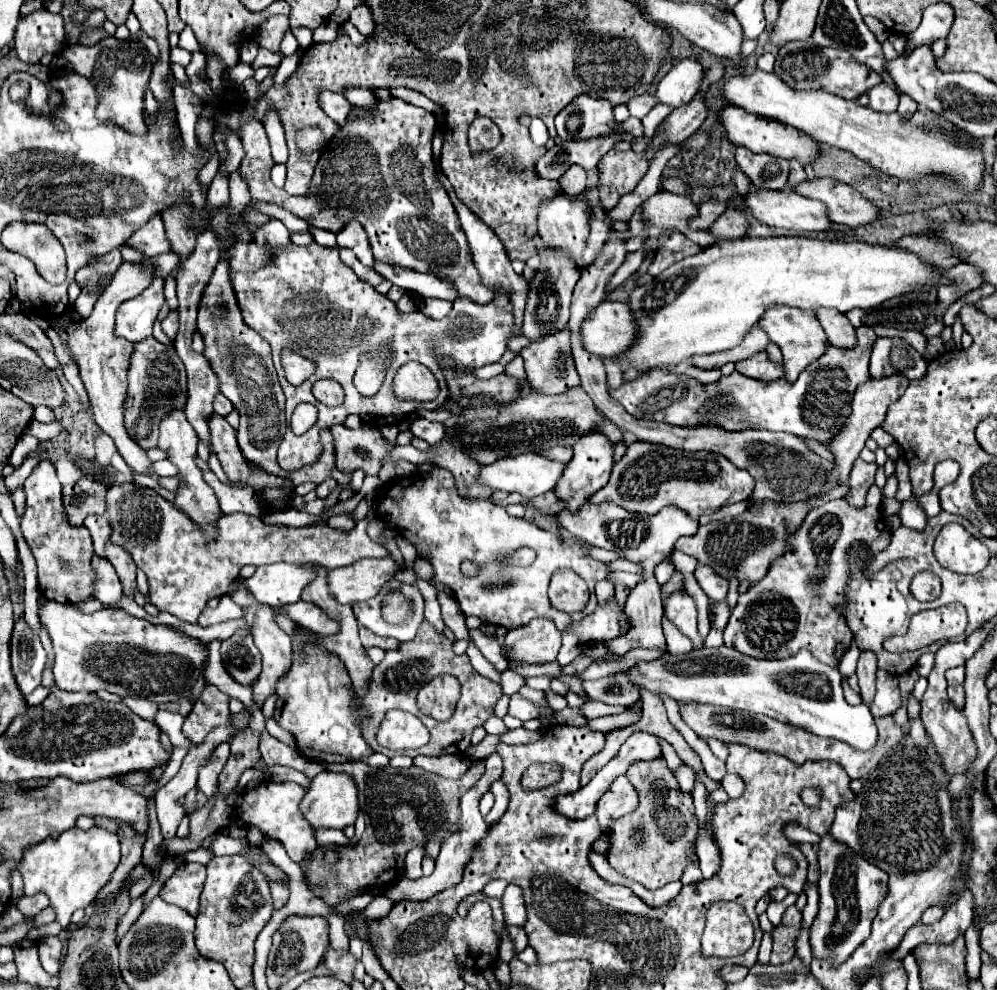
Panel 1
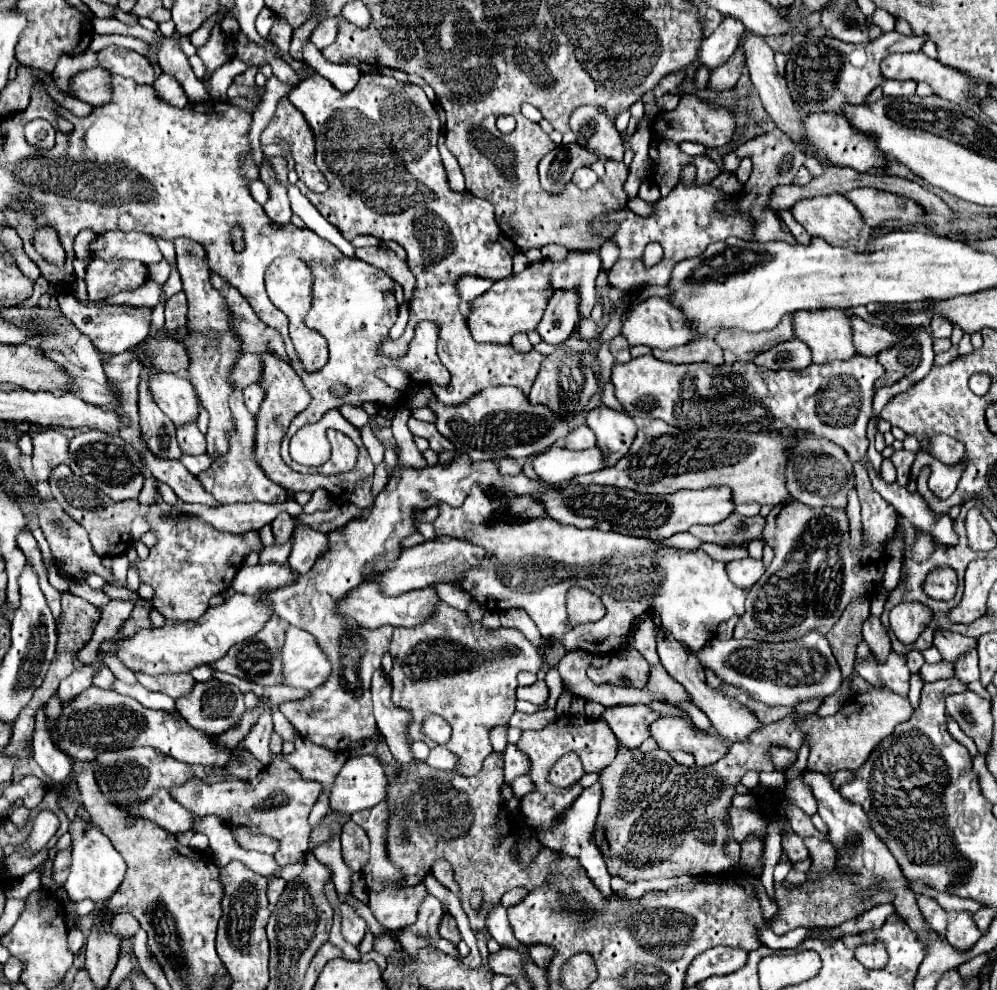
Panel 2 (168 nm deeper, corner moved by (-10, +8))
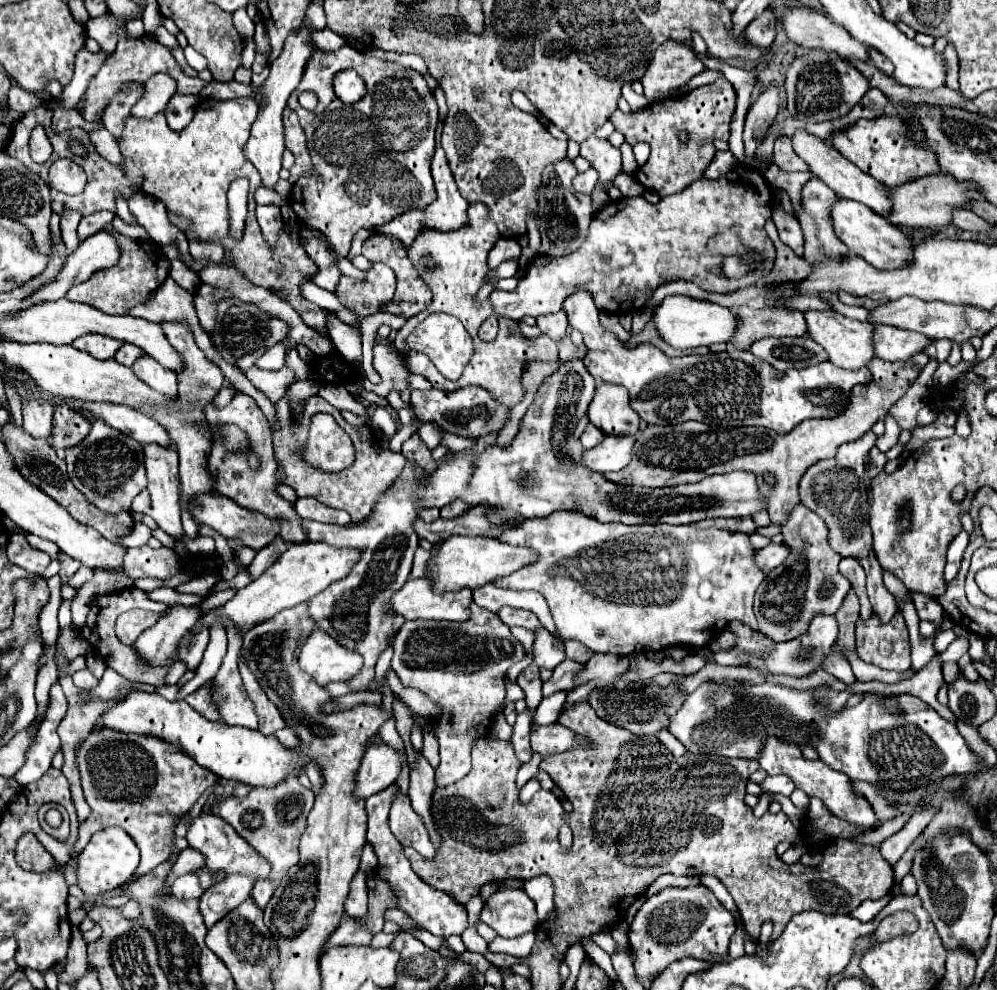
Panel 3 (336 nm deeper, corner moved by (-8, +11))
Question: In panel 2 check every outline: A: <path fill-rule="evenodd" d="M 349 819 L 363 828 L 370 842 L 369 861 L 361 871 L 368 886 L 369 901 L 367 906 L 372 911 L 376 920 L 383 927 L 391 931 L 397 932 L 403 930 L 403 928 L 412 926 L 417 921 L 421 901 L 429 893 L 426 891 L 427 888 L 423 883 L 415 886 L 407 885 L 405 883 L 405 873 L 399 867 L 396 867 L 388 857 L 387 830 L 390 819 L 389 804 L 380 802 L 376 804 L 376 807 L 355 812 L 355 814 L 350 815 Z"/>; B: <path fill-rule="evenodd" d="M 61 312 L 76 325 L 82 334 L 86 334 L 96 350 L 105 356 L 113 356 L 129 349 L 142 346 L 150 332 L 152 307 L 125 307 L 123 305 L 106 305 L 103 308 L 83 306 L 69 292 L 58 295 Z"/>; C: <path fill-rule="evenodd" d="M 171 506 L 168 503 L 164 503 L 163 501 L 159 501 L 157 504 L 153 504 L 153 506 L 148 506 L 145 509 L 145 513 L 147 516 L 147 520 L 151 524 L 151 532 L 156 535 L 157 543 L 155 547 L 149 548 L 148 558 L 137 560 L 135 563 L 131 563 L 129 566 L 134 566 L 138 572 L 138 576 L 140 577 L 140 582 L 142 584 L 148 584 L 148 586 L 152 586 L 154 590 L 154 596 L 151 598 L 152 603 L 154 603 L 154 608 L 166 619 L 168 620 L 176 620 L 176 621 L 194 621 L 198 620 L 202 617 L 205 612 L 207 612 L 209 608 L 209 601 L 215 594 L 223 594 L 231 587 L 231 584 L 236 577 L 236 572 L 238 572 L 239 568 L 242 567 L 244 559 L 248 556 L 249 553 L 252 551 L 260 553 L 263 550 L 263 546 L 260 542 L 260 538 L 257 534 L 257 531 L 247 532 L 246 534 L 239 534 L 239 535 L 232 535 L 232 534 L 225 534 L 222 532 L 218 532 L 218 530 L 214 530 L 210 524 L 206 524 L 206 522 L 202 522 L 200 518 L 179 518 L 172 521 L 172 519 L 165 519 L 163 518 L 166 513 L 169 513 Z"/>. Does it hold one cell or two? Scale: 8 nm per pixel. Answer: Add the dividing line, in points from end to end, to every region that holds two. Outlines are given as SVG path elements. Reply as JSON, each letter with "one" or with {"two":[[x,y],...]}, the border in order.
{"A":"one","B":"one","C":"one"}

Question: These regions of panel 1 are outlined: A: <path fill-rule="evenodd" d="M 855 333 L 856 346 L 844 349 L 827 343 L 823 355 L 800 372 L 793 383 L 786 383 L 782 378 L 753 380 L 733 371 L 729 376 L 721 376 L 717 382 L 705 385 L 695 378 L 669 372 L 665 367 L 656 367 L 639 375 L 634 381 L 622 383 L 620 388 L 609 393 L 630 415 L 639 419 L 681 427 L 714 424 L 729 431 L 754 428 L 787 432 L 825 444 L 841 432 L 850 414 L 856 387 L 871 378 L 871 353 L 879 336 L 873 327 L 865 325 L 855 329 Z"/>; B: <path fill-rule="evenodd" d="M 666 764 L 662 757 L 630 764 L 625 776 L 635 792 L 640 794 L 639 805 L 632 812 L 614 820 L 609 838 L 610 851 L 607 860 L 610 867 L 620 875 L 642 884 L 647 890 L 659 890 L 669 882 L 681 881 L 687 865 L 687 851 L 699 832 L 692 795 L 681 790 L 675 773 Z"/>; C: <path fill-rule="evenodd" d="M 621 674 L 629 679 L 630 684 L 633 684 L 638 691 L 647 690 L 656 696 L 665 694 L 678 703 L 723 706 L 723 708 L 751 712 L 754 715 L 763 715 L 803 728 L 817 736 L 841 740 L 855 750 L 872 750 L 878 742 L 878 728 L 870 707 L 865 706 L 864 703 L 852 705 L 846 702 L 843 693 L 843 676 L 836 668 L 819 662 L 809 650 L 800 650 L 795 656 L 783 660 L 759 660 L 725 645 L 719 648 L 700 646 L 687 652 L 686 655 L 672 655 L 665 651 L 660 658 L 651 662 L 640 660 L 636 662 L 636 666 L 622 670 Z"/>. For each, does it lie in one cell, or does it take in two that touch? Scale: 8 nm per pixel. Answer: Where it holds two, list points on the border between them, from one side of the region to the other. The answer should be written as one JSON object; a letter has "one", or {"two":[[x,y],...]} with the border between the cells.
{"A":"one","B":"one","C":"one"}

